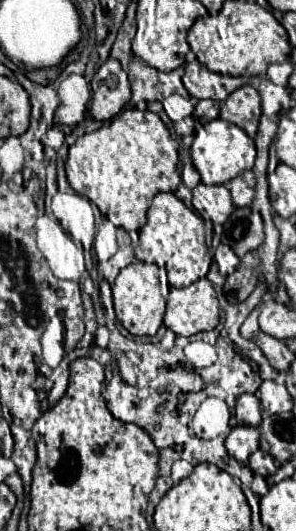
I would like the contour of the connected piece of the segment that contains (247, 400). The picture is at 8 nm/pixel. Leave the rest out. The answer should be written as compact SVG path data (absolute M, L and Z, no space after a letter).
M241 394L237 398L235 418L239 426L259 426L263 418L263 408L259 398L255 394Z

